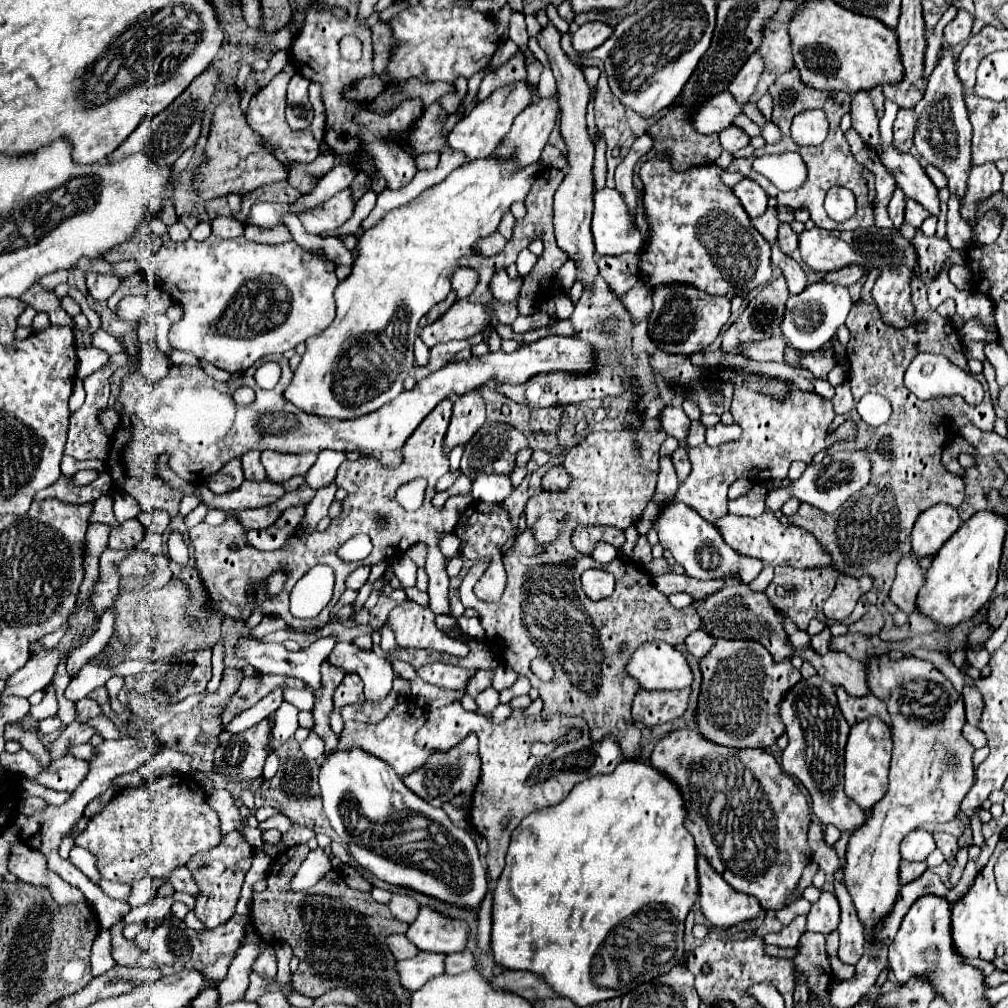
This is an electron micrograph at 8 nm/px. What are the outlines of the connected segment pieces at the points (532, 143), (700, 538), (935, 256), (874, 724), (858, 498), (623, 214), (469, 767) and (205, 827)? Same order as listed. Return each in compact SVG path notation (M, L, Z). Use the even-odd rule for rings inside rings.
M558 91L552 97L542 97L538 103L528 105L514 121L508 137L504 137L504 141L500 143L500 147L494 151L496 155L510 155L512 151L516 151L516 159L520 165L530 165L536 159L540 159L540 153L548 141L550 131L556 125L556 117L560 115L560 95Z
M670 501L666 503L652 521L652 529L660 537L660 545L672 553L672 557L684 567L686 575L694 579L714 579L724 575L740 575L744 583L750 583L764 567L760 559L740 559L736 551L722 539L720 529L698 515L696 509L680 503Z
M918 231L916 237L912 239L912 243L916 245L916 253L918 253L918 261L920 261L920 275L926 281L926 285L940 275L940 271L944 269L944 265L948 261L952 265L966 263L966 251L952 249L946 239L926 237L926 235L922 235L922 231Z
M868 717L850 727L846 755L844 755L846 761L844 791L862 809L872 809L872 805L886 795L890 757L892 757L892 739L890 739L890 729L884 721L880 721L878 717Z
M870 271L868 275L866 275L866 283L864 283L864 287L862 287L862 293L860 293L860 299L852 305L852 311L850 311L850 315L848 315L848 321L846 321L846 327L850 329L850 341L848 341L848 365L850 365L850 387L852 387L852 395L854 395L854 403L858 403L860 401L860 397L864 395L864 393L880 393L880 395L884 395L888 401L890 401L890 405L892 405L892 415L890 415L890 419L884 423L884 425L880 425L880 427L870 427L870 425L866 425L862 419L860 419L860 415L856 413L856 409L850 409L848 413L844 413L844 415L836 415L836 419L830 423L830 433L834 431L834 429L838 429L838 425L842 425L846 419L854 419L856 421L856 425L858 425L858 437L854 439L854 441L848 441L848 443L842 443L840 447L838 447L838 451L848 451L848 453L856 453L856 451L866 451L866 455L868 455L868 459L870 459L870 463L872 463L872 477L870 477L870 483L866 485L866 487L862 487L858 493L854 493L836 513L824 513L822 509L816 509L816 507L812 507L812 505L808 505L808 503L802 503L800 505L800 509L798 509L798 513L792 517L792 523L794 525L800 525L800 527L804 527L804 529L808 529L808 531L812 531L818 539L820 539L820 543L834 555L834 567L826 567L826 569L812 569L812 571L806 571L806 573L800 573L798 577L800 579L794 579L794 575L790 575L790 581L788 581L788 585L784 585L786 589L788 589L788 595L784 595L784 597L780 597L780 595L776 595L776 591L772 591L772 589L766 589L766 595L768 595L768 599L770 599L770 603L776 607L776 609L780 609L780 611L784 611L800 629L806 629L808 627L808 621L810 619L814 619L814 617L818 617L818 619L822 619L824 615L820 615L820 609L822 609L822 605L824 605L824 601L828 599L828 595L826 595L826 585L830 585L832 587L832 583L836 581L836 573L840 573L840 571L846 571L846 573L852 573L852 575L864 575L864 573L868 573L870 577L876 577L876 585L860 599L860 603L858 603L858 611L854 611L844 623L846 625L850 625L850 623L854 623L854 621L858 621L858 619L862 619L862 615L866 615L866 611L868 611L868 605L880 605L886 597L888 597L888 591L890 591L890 585L892 585L892 581L894 581L894 575L896 575L896 565L902 561L902 557L906 557L910 551L912 551L912 547L910 547L910 531L912 531L912 525L914 525L914 521L916 521L916 517L918 517L918 513L922 513L924 509L928 509L930 505L934 505L934 503L940 503L940 501L944 501L944 503L952 503L952 507L958 507L960 503L962 503L962 499L964 499L964 481L962 481L962 477L958 477L958 475L952 475L952 473L948 473L946 469L944 469L944 465L940 463L940 453L942 453L942 449L946 447L946 443L948 441L952 441L954 439L954 429L956 429L956 433L958 433L958 429L960 429L960 423L956 423L954 419L950 419L946 413L962 413L962 427L966 427L966 425L976 425L978 429L982 429L982 431L992 431L992 427L994 427L994 419L996 419L996 415L994 415L994 407L992 407L992 401L990 401L990 393L986 391L986 397L984 397L984 401L982 403L978 403L978 405L968 405L966 401L964 401L964 397L960 397L960 395L950 395L950 397L940 397L940 399L934 399L934 401L920 401L912 391L908 391L906 389L906 385L904 385L904 373L906 373L906 369L908 369L908 365L912 363L912 359L918 355L918 353L922 353L922 351L928 351L928 353L942 353L945 357L947 357L952 363L955 365L962 367L964 371L968 371L968 365L966 365L966 357L964 357L964 348L962 342L959 339L958 333L956 333L956 329L954 329L954 323L952 321L948 321L948 319L944 319L944 317L940 317L936 311L930 311L930 307L928 307L928 301L926 301L926 285L924 285L924 281L920 281L920 275L916 273L916 277L912 277L912 303L916 305L916 321L914 321L914 325L910 325L908 329L892 329L890 325L886 325L884 321L882 321L882 317L880 317L880 311L878 311L878 307L872 307L872 295L870 295L870 291L872 291L872 285L874 285L874 281L876 281L876 277L878 277L878 273L876 271ZM920 319L926 319L928 321L928 325L926 325L926 331L918 331L916 329L916 323L920 321Z
M602 189L594 193L592 235L596 253L622 255L642 253L644 239L634 225L634 217L618 189Z
M472 731L460 745L452 747L450 751L446 751L442 757L440 753L428 759L428 765L424 765L424 769L418 769L416 773L410 773L408 777L404 777L404 783L408 785L408 789L412 789L418 797L424 797L424 801L428 801L434 807L442 807L444 801L452 799L454 795L460 793L472 793L478 785L478 777L480 777L480 761L476 761L478 757L478 737Z
M178 773L178 777L168 775L122 789L88 821L74 843L96 857L100 875L110 881L132 883L142 877L160 879L174 867L186 865L192 855L216 847L220 843L220 819L208 805L204 789L190 775Z

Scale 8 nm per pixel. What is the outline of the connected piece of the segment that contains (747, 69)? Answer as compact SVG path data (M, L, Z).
M754 53L746 65L740 69L740 73L734 77L732 85L728 87L728 91L736 97L736 101L742 101L742 103L748 103L750 95L754 93L758 81L760 81L760 75L766 71L766 63L764 63L764 57L760 53Z

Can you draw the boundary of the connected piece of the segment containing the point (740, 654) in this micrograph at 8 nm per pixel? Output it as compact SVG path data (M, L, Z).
M716 639L710 653L706 657L702 657L700 665L702 665L702 675L704 675L700 701L698 701L698 719L696 719L700 733L718 745L740 747L740 749L742 747L768 747L768 745L776 743L776 739L784 731L776 705L780 703L780 697L788 691L788 687L796 685L802 679L800 671L792 667L790 659L774 661L774 657L768 653L768 649L764 645L760 645L758 641Z

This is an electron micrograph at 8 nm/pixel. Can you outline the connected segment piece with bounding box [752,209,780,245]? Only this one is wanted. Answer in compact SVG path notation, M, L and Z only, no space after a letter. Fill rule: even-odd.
M766 209L766 213L762 217L752 219L752 225L770 245L774 245L776 233L778 233L778 225L780 225L780 221L776 217L776 209Z

